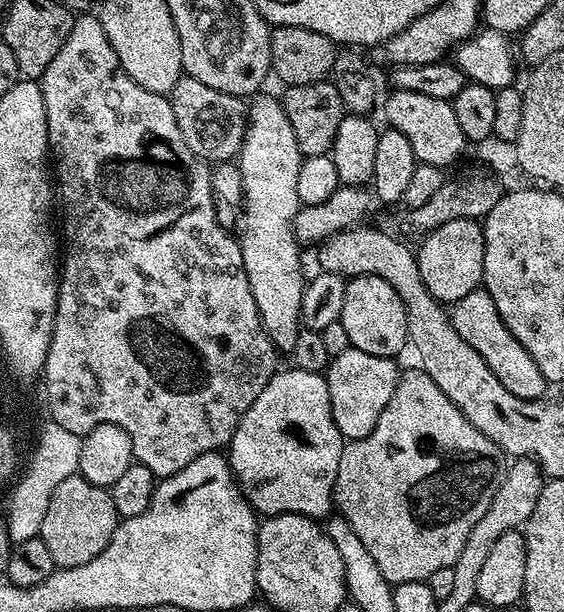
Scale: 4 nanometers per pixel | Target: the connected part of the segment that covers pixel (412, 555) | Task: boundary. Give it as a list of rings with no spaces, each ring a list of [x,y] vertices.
[[[414,368],[408,373],[406,370],[400,376],[397,387],[393,391],[393,399],[389,399],[389,403],[385,403],[385,411],[381,411],[381,419],[377,419],[377,427],[373,427],[373,431],[369,431],[369,435],[356,441],[347,441],[344,444],[341,451],[341,463],[337,463],[337,479],[333,498],[338,516],[343,517],[349,523],[349,527],[353,527],[353,531],[357,531],[357,539],[361,539],[365,551],[369,551],[369,555],[373,555],[373,560],[381,570],[381,575],[385,575],[385,579],[392,587],[414,581],[426,583],[429,575],[433,575],[433,571],[450,569],[457,563],[457,555],[461,555],[461,547],[465,547],[465,539],[469,539],[469,531],[473,531],[477,519],[481,519],[481,515],[485,515],[485,511],[489,511],[489,503],[493,503],[493,495],[497,495],[505,472],[505,454],[497,447],[497,443],[493,443],[493,439],[489,439],[481,431],[477,431],[477,427],[473,427],[473,423],[469,423],[469,419],[465,419],[465,415],[461,415],[461,411],[445,395],[445,391],[441,391],[441,387],[437,387],[437,383],[433,383],[433,379],[429,379],[429,375],[423,372],[422,368]]]

